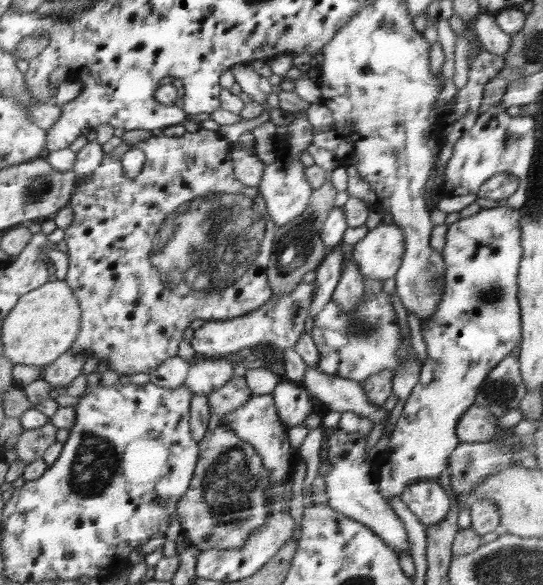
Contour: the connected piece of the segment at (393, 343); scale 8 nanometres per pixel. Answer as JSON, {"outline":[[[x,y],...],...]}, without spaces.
{"outline":[[[381,291],[375,296],[361,298],[361,304],[349,312],[341,312],[332,300],[315,316],[313,330],[310,333],[320,353],[317,370],[329,376],[343,377],[363,384],[364,379],[389,369],[391,377],[395,377],[402,366],[395,351],[401,344],[401,330],[391,295]]]}

